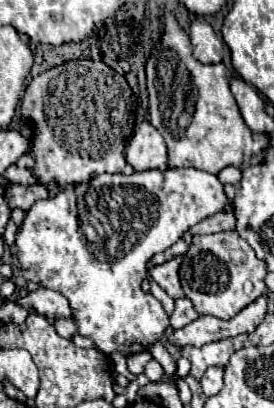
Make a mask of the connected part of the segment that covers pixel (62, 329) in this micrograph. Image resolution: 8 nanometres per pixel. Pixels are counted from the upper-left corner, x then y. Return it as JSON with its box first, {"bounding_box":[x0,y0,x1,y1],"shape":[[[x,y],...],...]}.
{"bounding_box":[53,318,77,338],"shape":[[[61,318],[61,320],[55,320],[53,326],[55,326],[57,334],[63,336],[63,338],[71,338],[73,334],[77,334],[77,326],[75,326],[73,320],[65,320],[65,318]]]}

